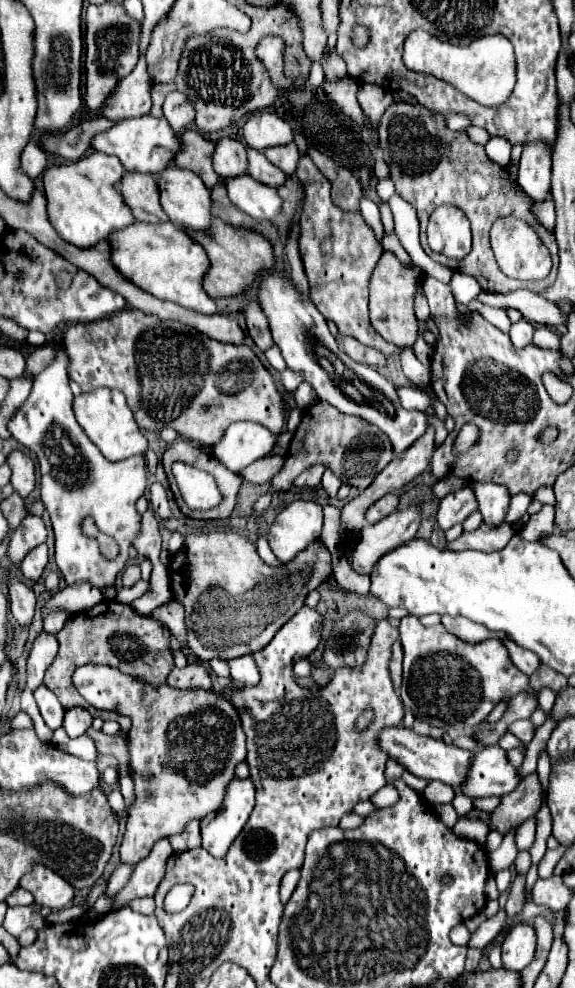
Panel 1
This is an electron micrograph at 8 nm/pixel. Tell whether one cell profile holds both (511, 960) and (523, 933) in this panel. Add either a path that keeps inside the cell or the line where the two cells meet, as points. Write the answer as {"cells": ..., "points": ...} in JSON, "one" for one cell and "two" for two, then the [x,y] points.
{"cells":"one","points":[[514,946]]}

